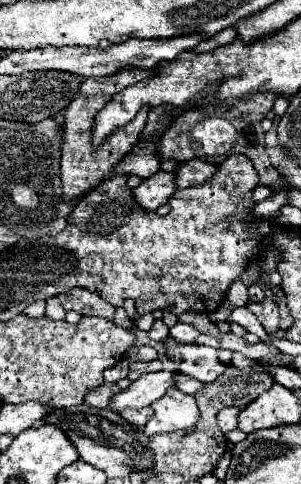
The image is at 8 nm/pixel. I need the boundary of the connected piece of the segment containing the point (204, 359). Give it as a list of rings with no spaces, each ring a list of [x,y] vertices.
[[[171,336],[163,344],[169,360],[177,366],[177,370],[197,378],[199,382],[215,382],[225,368],[225,364],[217,358],[215,348],[177,342]]]

